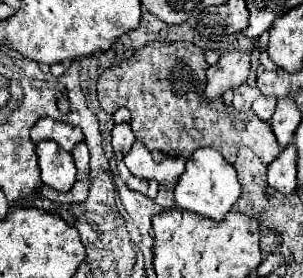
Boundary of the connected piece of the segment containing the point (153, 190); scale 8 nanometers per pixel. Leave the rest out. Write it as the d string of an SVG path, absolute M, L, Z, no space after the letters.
M118 161L118 173L120 173L120 177L124 179L124 183L126 183L132 191L138 191L138 193L142 193L142 195L146 195L146 197L150 197L150 199L156 197L160 185L158 185L154 179L134 177L134 175L126 169L126 165L124 165L122 161Z

